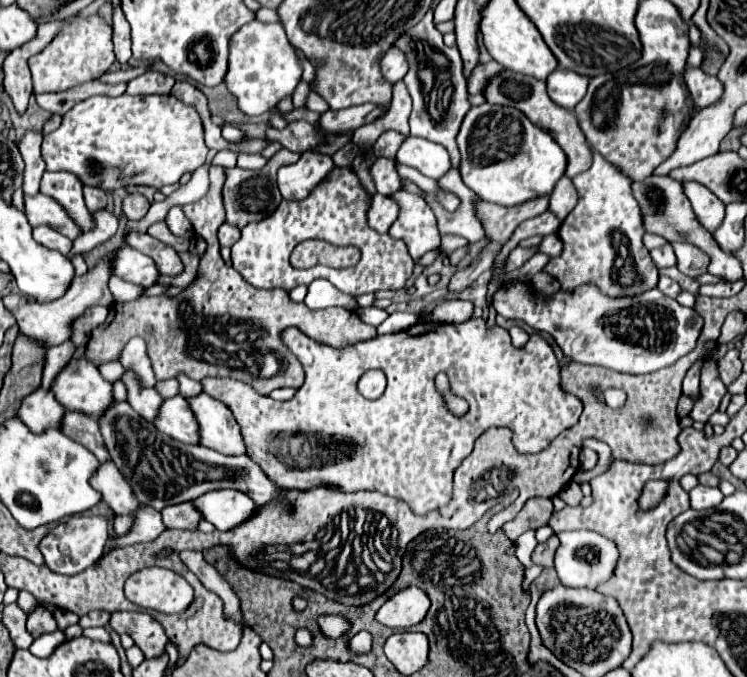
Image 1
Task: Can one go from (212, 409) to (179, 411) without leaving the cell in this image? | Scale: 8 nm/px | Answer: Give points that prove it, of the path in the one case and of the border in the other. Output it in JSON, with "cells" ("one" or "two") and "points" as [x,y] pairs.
{"cells":"two","points":[[187,399],[189,408],[191,408],[192,413],[195,415],[196,425],[199,425],[198,443]]}

